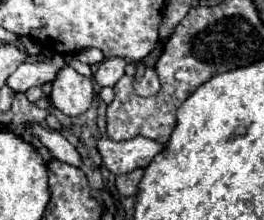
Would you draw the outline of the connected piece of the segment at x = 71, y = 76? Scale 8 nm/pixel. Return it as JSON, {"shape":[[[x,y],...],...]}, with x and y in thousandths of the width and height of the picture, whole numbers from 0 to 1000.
{"shape":[[[265,295],[235,305],[197,368],[197,468],[220,486],[235,514],[288,532],[311,523],[356,441],[356,377],[341,350],[318,350],[288,332]]]}

